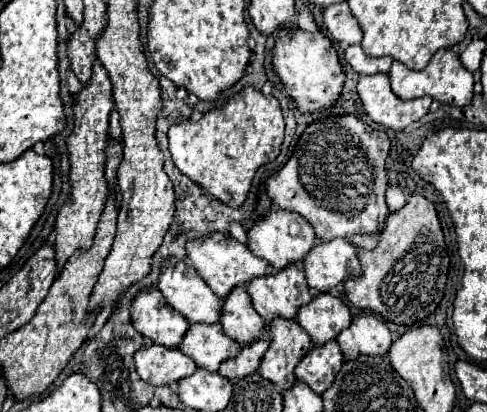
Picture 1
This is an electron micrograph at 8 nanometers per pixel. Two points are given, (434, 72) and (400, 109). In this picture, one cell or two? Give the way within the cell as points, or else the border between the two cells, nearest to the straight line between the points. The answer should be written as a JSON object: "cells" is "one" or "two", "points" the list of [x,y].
{"cells":"two","points":[[389,73],[392,90],[398,98],[410,101],[414,98],[420,98],[420,96],[431,96],[433,99]]}

